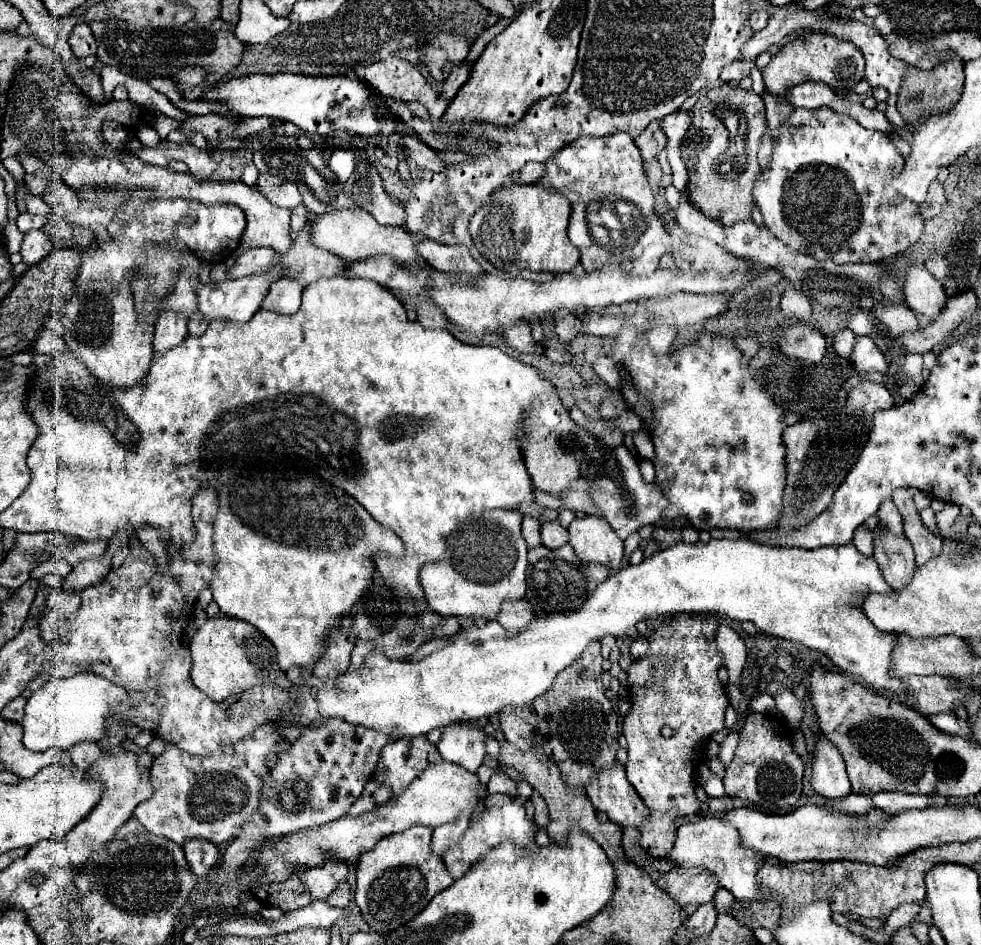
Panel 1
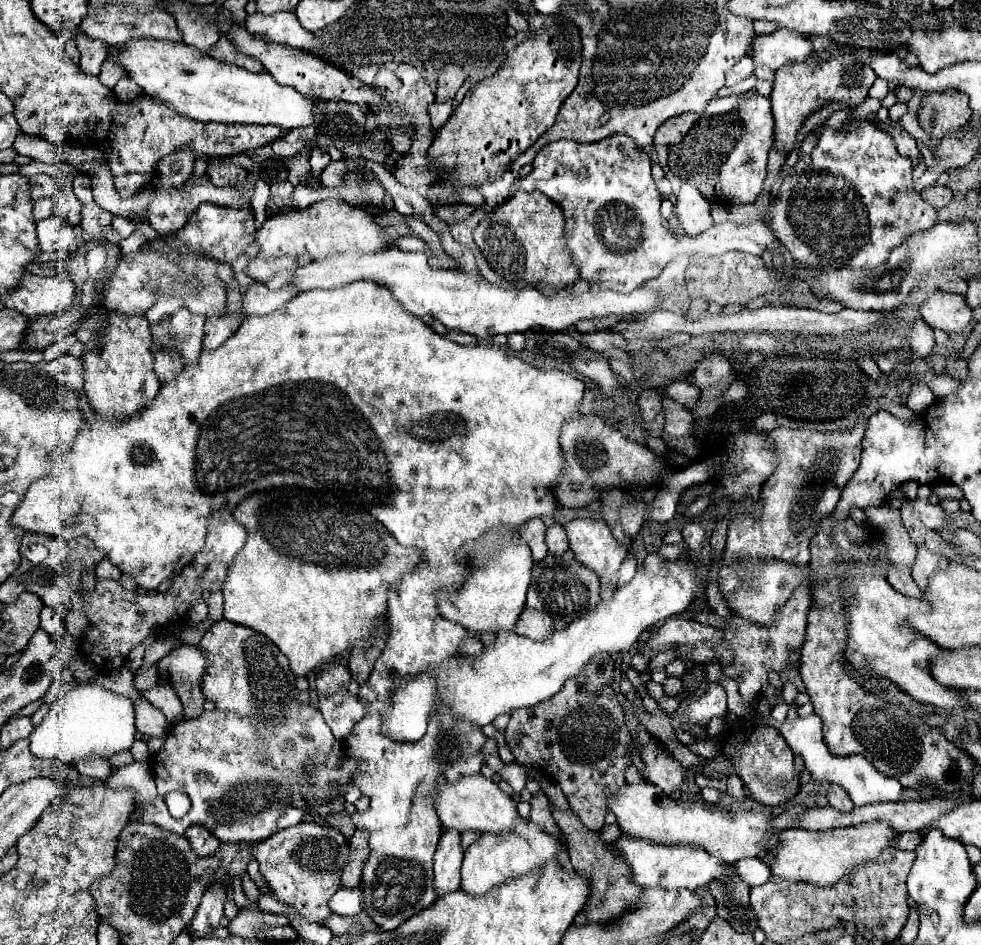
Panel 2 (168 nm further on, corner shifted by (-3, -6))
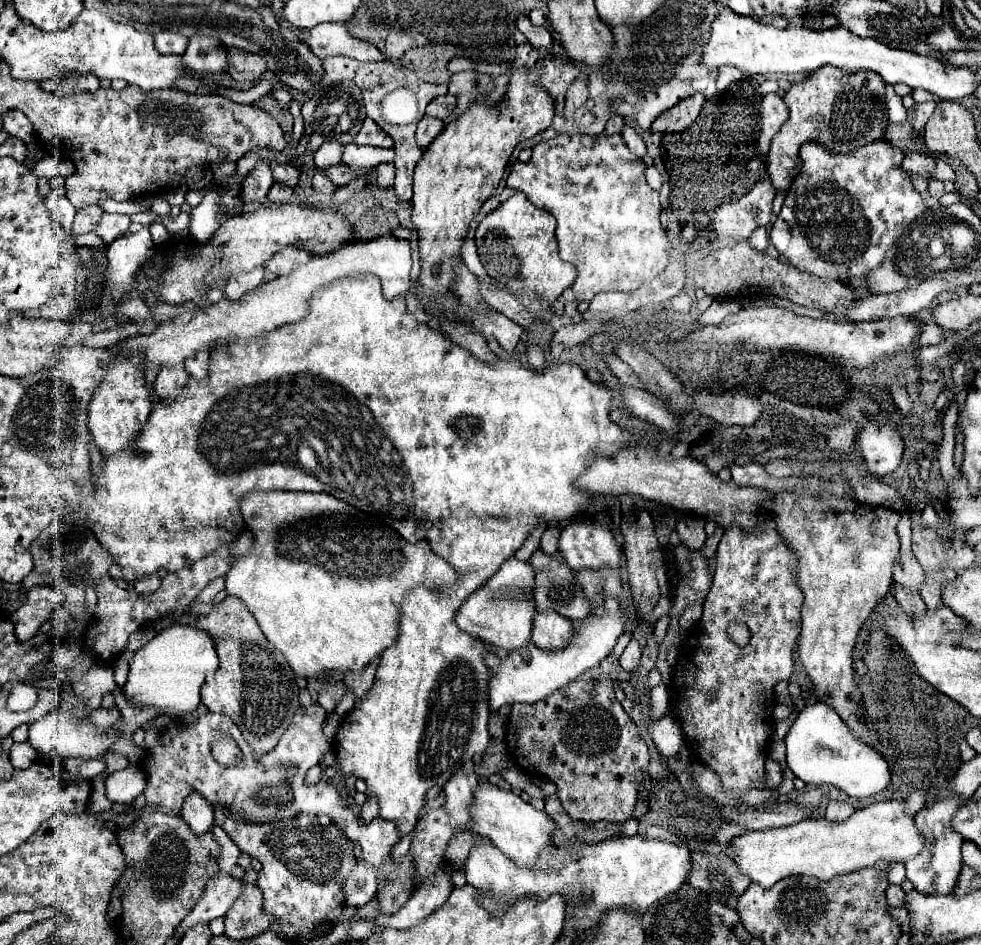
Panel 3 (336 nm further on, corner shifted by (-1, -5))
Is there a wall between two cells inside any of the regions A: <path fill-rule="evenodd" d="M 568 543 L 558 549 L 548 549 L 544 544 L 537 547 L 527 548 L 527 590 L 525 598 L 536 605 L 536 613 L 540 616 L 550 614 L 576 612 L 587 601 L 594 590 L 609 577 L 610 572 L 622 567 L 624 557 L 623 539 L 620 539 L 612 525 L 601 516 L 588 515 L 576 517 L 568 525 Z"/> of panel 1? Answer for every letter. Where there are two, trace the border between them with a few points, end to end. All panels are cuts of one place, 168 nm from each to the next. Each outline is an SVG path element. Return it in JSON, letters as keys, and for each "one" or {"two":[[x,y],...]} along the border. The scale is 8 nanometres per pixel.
{"A":{"two":[[568,543],[579,558],[588,562],[604,564],[610,571]]}}

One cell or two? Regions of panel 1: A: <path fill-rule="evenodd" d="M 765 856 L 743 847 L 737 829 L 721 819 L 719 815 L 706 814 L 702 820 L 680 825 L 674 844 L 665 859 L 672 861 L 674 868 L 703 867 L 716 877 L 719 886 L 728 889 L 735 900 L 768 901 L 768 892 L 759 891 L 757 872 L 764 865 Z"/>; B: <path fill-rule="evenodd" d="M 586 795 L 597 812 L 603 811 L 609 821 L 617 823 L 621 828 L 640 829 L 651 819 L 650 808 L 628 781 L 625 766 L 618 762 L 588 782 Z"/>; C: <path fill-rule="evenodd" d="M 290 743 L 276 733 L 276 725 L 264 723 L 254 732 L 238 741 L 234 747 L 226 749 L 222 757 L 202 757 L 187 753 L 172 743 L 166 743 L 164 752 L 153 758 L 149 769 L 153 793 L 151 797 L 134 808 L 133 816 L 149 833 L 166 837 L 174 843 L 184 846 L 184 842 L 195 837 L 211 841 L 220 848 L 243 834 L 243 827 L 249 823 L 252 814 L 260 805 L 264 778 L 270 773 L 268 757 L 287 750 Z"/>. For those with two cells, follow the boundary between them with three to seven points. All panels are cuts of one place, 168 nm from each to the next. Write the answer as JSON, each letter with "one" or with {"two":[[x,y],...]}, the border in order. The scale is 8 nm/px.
{"A":"one","B":"one","C":"one"}

